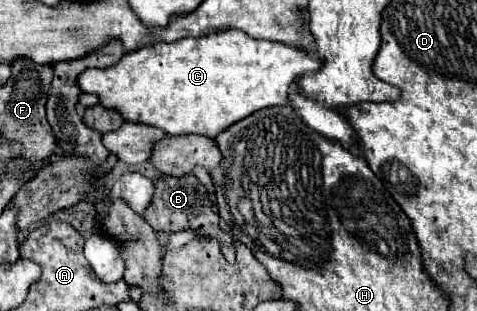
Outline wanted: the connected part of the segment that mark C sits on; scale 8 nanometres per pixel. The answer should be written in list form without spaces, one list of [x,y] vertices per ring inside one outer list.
[[[224,30],[214,32],[200,38],[182,38],[170,44],[154,44],[152,48],[140,48],[136,52],[124,54],[122,60],[104,70],[88,68],[76,80],[76,86],[82,92],[96,94],[100,98],[100,106],[118,110],[126,122],[146,124],[164,130],[170,136],[184,134],[202,134],[208,138],[216,138],[222,130],[232,126],[234,122],[250,116],[256,110],[266,106],[286,104],[288,88],[294,78],[302,74],[312,74],[322,68],[316,56],[310,56],[304,50],[294,46],[286,46],[270,40],[256,40],[242,30]]]

